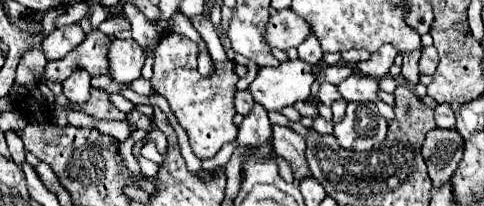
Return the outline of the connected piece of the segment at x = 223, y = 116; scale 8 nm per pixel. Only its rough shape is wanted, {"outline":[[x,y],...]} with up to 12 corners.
{"outline":[[169,32],[154,91],[198,159],[238,135],[234,61],[198,73],[198,45]]}

